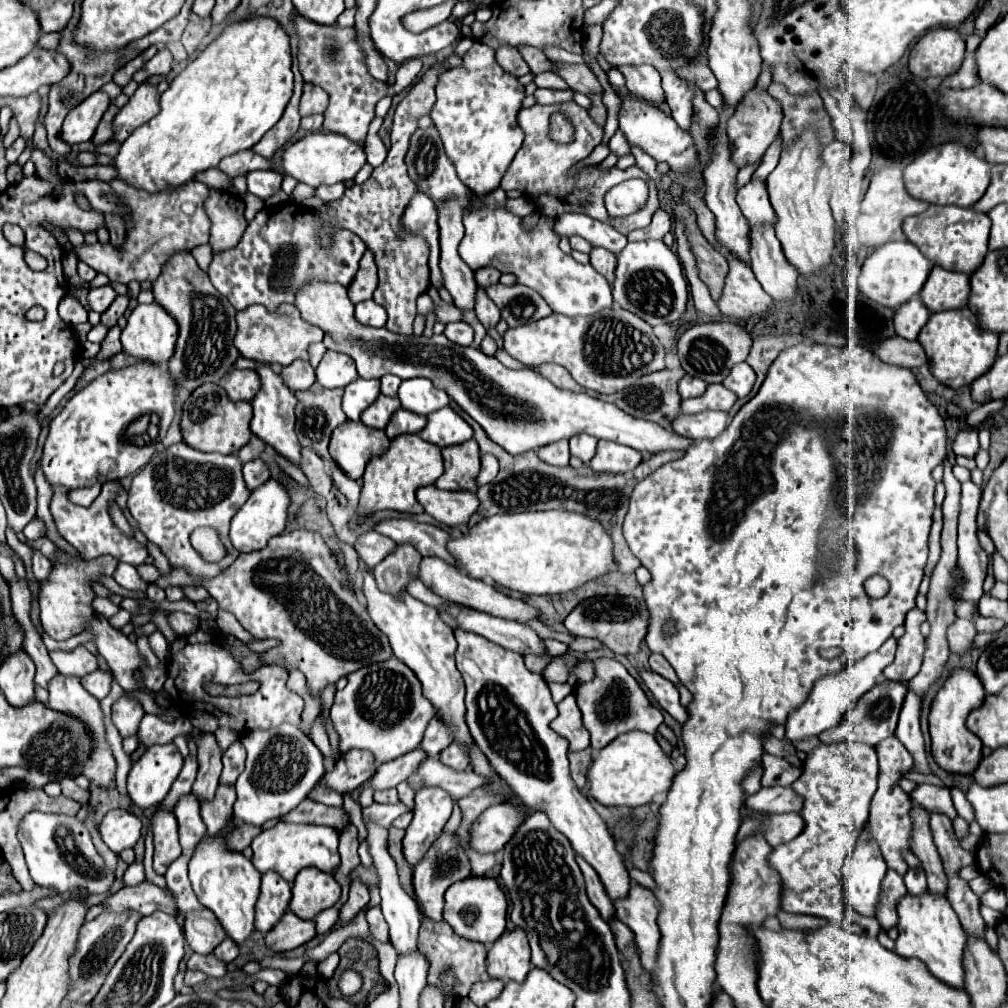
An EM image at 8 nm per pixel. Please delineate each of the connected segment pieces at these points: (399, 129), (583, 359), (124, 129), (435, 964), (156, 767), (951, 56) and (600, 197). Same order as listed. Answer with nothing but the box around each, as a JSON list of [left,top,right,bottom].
[[316,62,444,336],[504,306,664,394],[114,82,160,142],[418,918,488,998],[128,742,182,808],[908,28,966,76],[500,102,660,234]]

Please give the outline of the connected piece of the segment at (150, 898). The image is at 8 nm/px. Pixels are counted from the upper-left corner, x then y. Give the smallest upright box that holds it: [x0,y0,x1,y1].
[104,882,178,916]

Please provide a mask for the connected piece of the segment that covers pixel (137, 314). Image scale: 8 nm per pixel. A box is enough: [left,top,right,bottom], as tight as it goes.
[122,302,178,364]

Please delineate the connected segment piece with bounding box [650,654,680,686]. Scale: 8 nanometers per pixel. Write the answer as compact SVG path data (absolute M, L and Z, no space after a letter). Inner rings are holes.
M650 654L650 668L652 668L654 672L658 672L660 676L668 678L672 684L680 686L680 680L678 680L676 672L670 668L670 664L664 660L664 656L660 656L660 654Z

